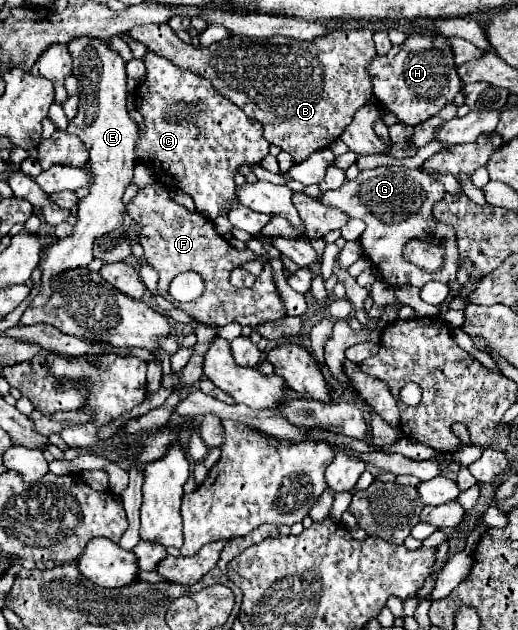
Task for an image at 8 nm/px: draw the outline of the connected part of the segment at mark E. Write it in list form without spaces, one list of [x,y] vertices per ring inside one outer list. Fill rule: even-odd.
[[[76,38],[68,44],[70,56],[74,60],[74,76],[78,80],[78,92],[80,92],[80,106],[76,118],[68,124],[66,132],[78,136],[82,144],[86,146],[90,160],[88,166],[94,174],[94,182],[90,186],[90,192],[86,198],[78,202],[78,214],[76,224],[72,232],[66,238],[58,238],[52,244],[46,246],[40,258],[40,272],[42,272],[42,286],[38,296],[30,302],[32,308],[44,306],[52,290],[54,276],[74,270],[74,268],[86,268],[94,256],[92,246],[98,236],[104,236],[110,230],[116,230],[122,224],[124,218],[124,204],[122,194],[124,188],[132,182],[132,172],[136,166],[136,154],[134,146],[138,140],[138,124],[130,118],[126,108],[128,88],[126,88],[126,62],[112,52],[104,40],[92,40],[92,38]]]

